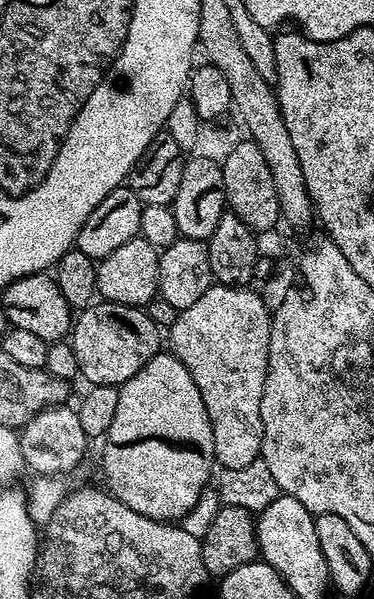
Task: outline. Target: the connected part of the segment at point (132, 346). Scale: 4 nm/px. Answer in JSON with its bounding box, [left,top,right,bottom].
[69,301,161,387]

